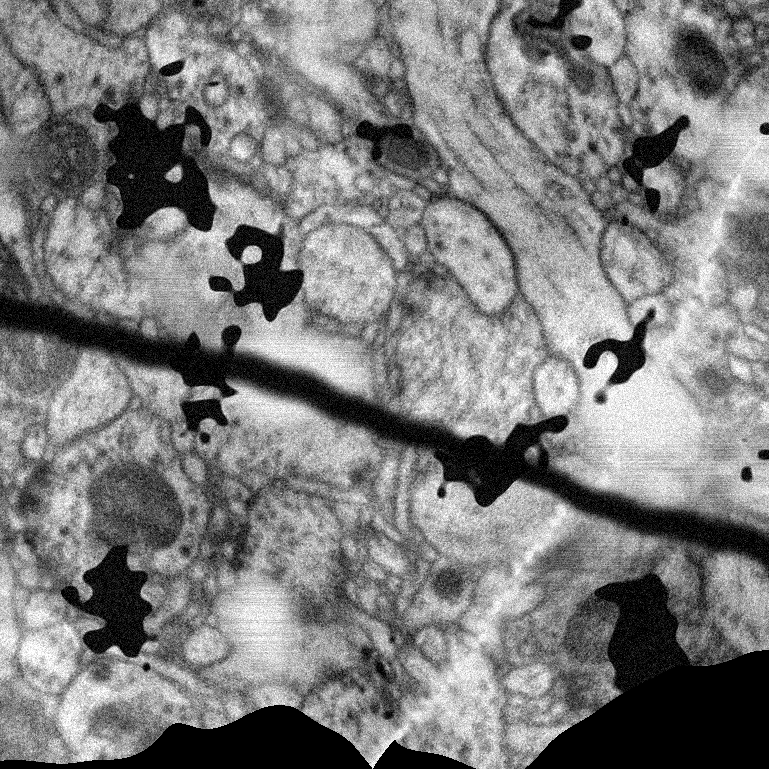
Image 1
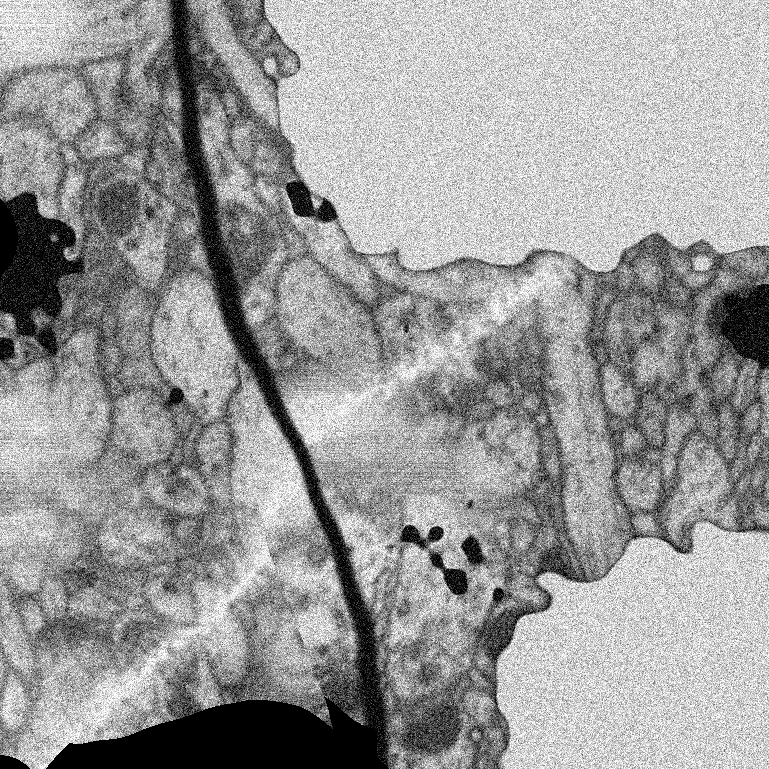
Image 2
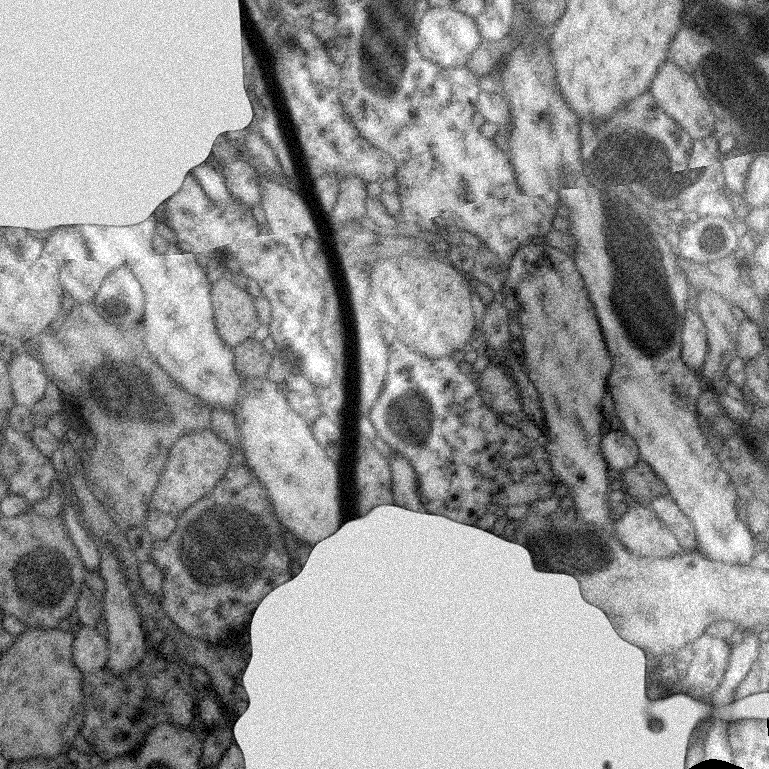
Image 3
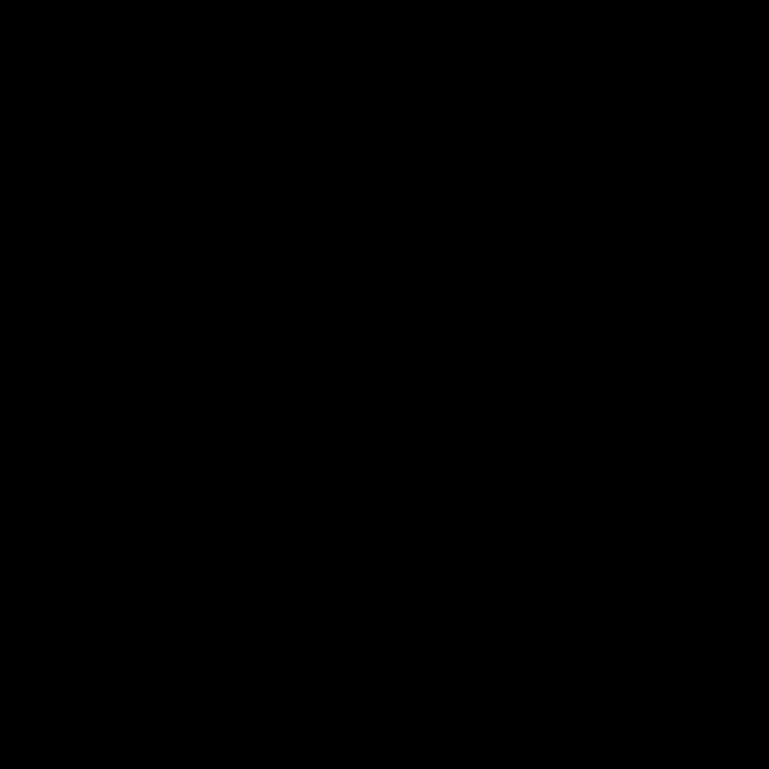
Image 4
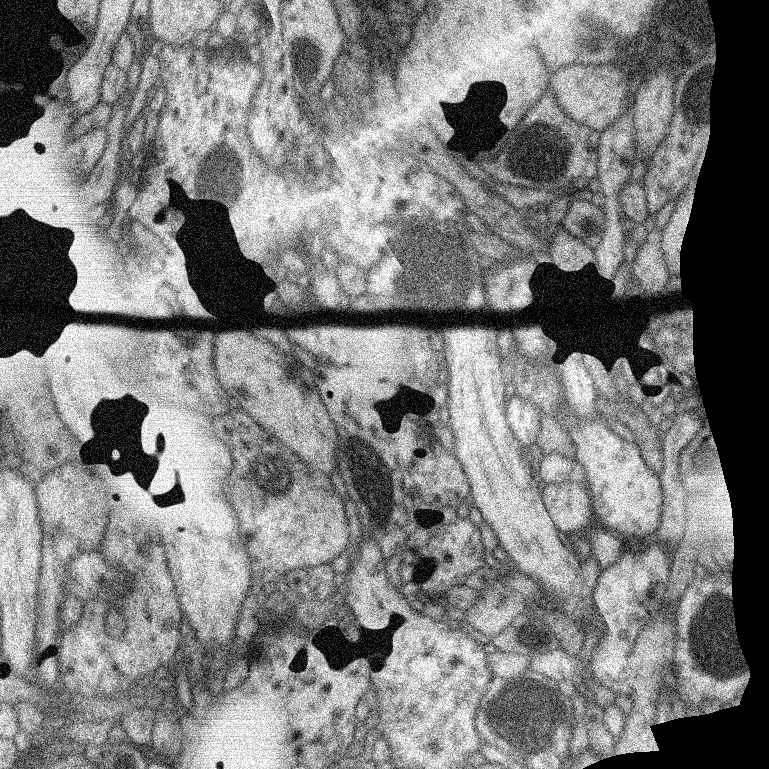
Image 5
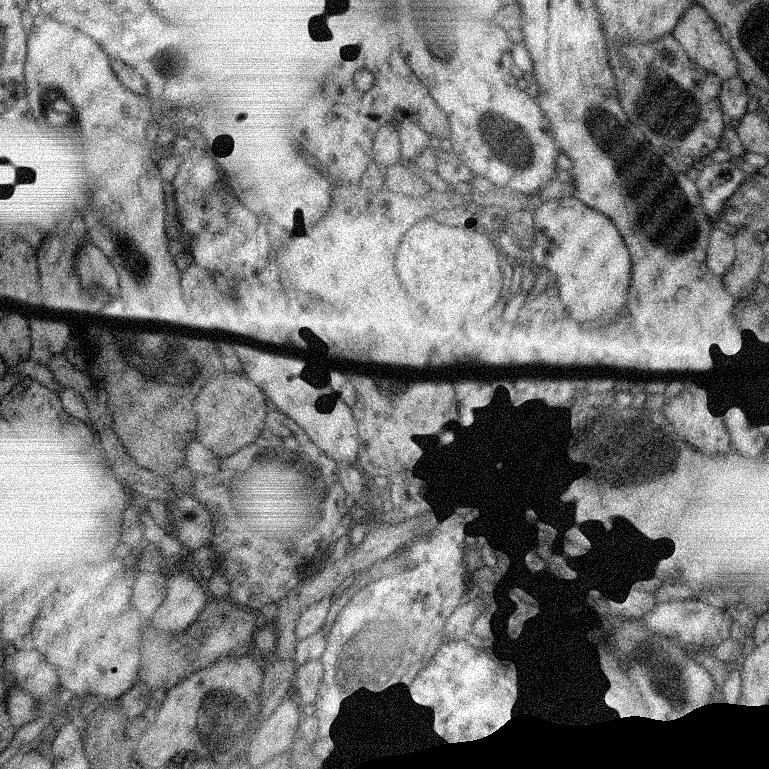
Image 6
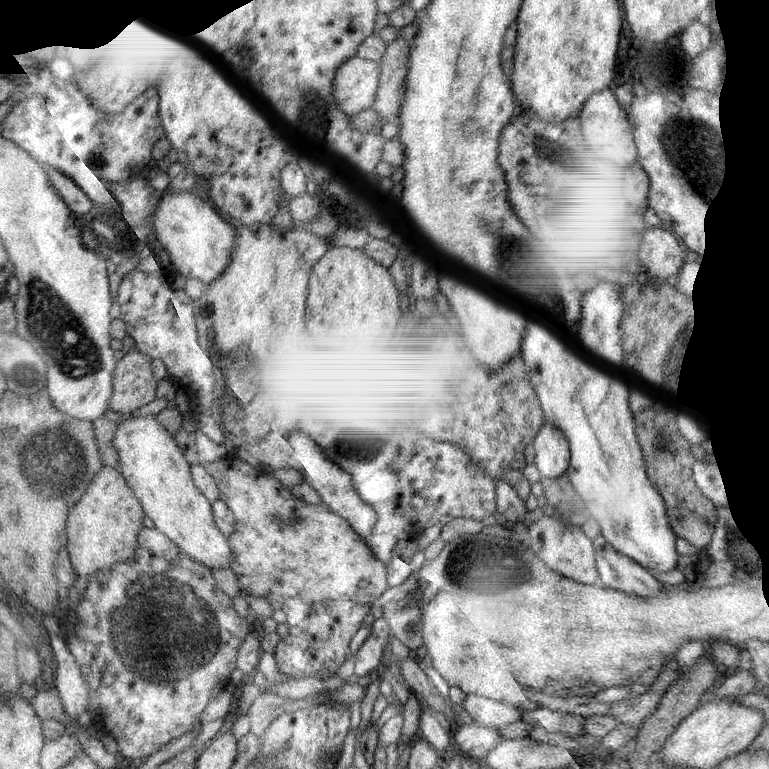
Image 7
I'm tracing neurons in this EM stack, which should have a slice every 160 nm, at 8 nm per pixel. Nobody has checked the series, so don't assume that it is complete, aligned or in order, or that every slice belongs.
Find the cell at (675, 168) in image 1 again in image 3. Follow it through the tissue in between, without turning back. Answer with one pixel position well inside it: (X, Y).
(762, 184)

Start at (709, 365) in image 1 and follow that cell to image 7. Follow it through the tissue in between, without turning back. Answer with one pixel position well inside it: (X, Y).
(667, 460)

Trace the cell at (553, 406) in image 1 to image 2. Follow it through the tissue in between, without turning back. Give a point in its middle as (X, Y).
(620, 398)

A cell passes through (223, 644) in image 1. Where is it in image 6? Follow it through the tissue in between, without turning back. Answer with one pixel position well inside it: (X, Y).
(312, 620)

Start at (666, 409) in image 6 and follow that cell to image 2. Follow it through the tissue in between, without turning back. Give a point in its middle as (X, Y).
(640, 486)

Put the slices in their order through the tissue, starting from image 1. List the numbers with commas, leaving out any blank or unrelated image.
1, 7, 6, 3, 5, 2

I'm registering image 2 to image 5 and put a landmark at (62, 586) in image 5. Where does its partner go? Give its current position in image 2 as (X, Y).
(121, 480)

